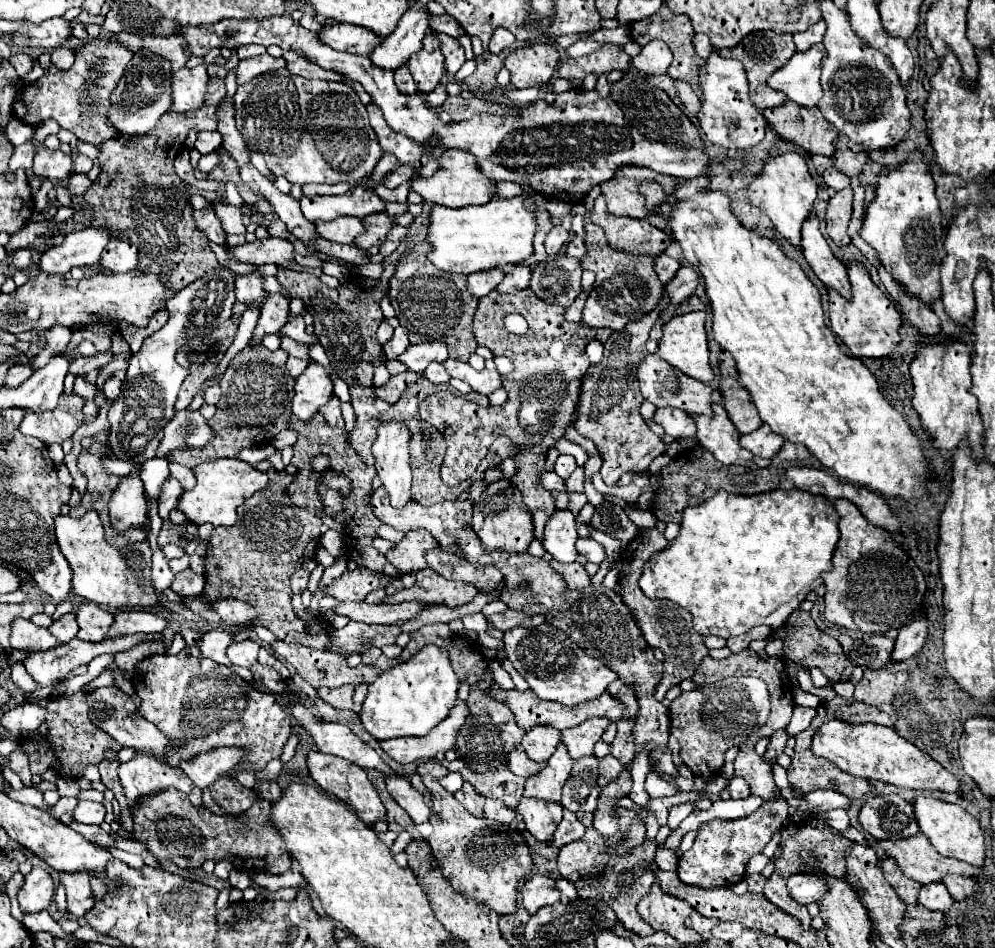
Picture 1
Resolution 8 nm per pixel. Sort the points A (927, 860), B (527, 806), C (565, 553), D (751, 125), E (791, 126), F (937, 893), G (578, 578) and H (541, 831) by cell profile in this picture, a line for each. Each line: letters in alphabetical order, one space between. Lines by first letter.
A
B H
C
D
E
F
G

